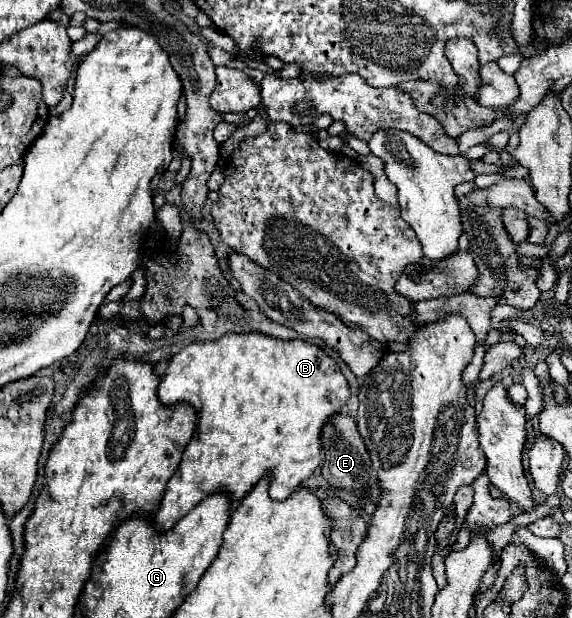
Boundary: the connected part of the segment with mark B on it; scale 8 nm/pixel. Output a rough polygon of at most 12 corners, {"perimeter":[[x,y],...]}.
{"perimeter":[[227,334],[175,354],[157,396],[199,416],[153,516],[287,500],[345,406],[305,340]]}

